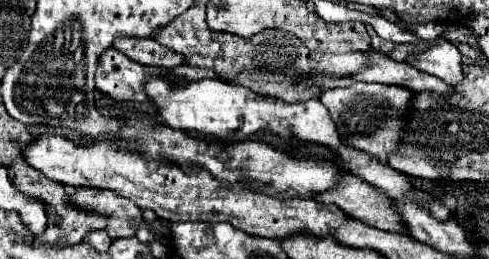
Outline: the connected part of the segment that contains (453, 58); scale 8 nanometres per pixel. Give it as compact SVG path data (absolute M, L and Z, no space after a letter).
M440 39L432 49L422 53L412 53L406 57L410 65L414 65L420 71L426 71L430 75L440 77L448 85L456 85L464 79L462 75L462 53L456 45L450 41Z

